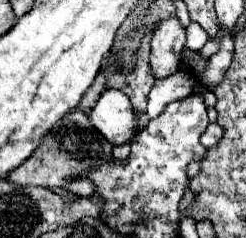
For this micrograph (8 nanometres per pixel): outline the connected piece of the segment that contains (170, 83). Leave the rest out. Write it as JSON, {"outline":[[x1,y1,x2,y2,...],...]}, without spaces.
{"outline":[[178,69,170,77,156,81,148,95,148,107,146,107,148,117,152,117,152,119,158,117,162,113,166,101,182,99,182,97,190,95,194,91,194,87,198,87,198,79,194,79,194,75,184,69]]}

